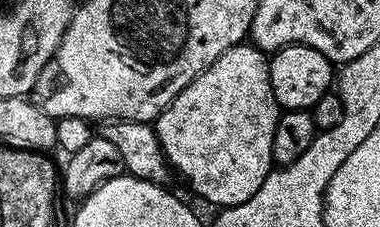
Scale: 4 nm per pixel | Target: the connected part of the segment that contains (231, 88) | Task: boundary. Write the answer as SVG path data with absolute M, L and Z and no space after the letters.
M254 45L230 47L155 119L156 139L168 157L169 167L175 173L177 170L188 181L189 188L198 197L213 202L216 208L237 206L250 200L250 196L254 196L254 192L262 188L266 176L274 168L274 128L278 124L282 108L276 102L274 88L270 88L269 61L269 55Z

